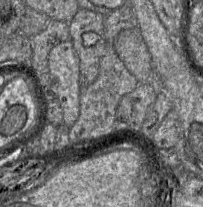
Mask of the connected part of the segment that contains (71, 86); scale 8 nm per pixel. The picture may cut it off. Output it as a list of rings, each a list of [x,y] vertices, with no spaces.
[[[70,40],[55,45],[48,54],[48,70],[57,83],[63,124],[73,126],[80,112],[79,60]]]

